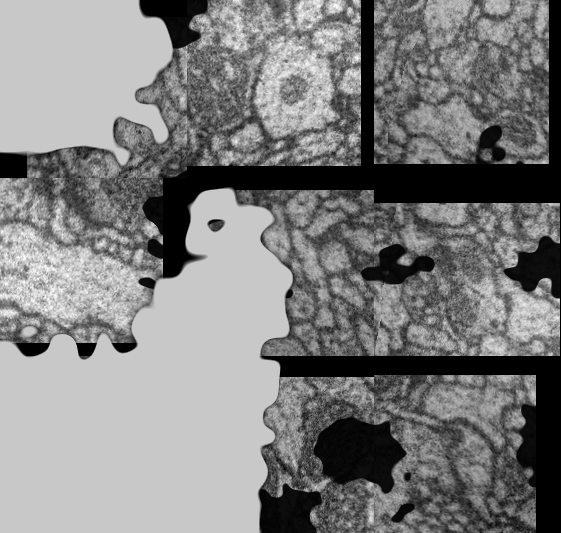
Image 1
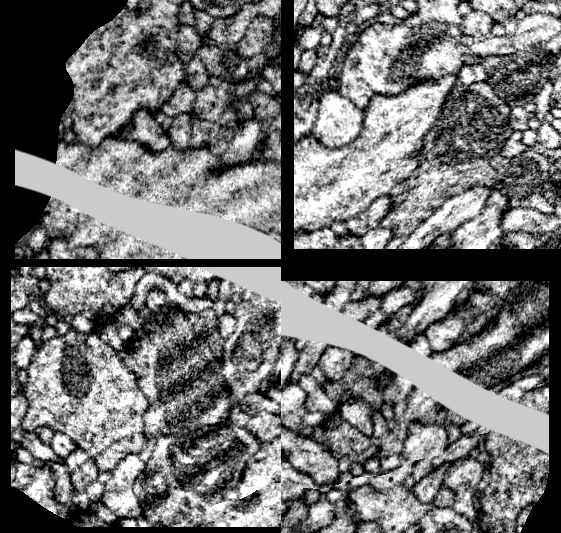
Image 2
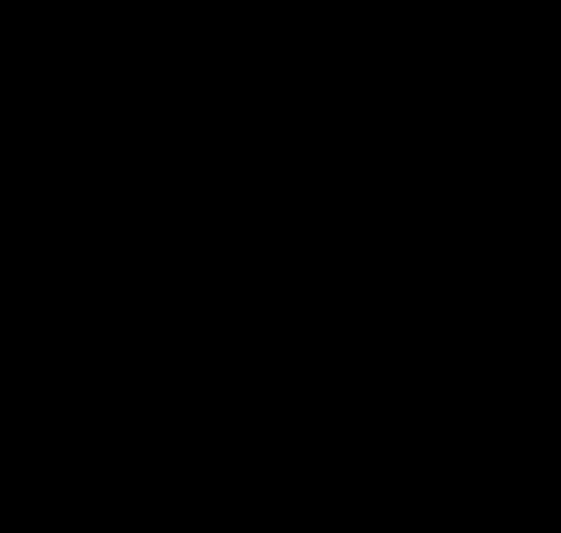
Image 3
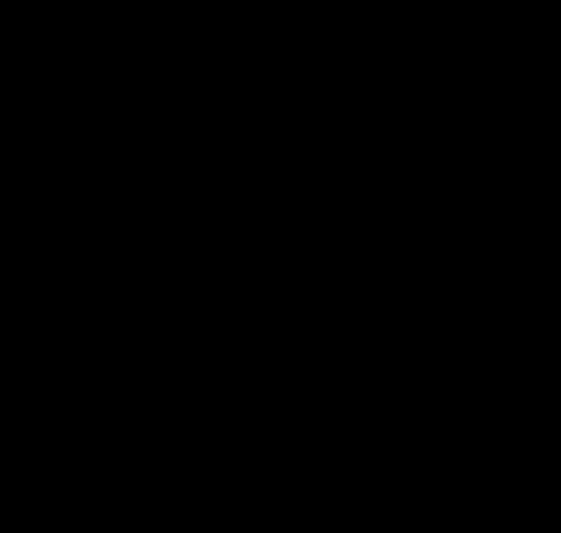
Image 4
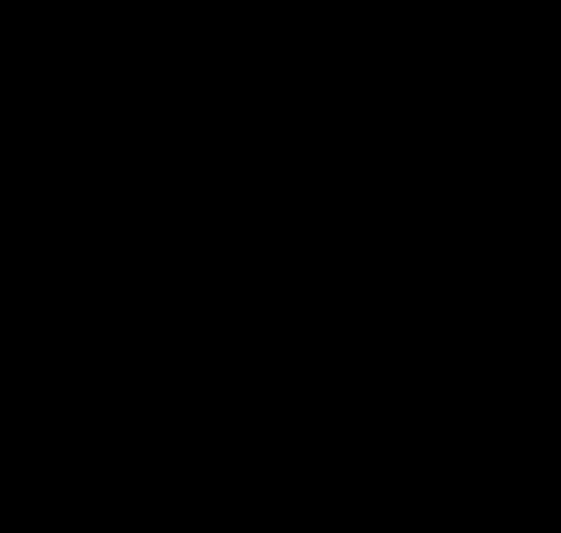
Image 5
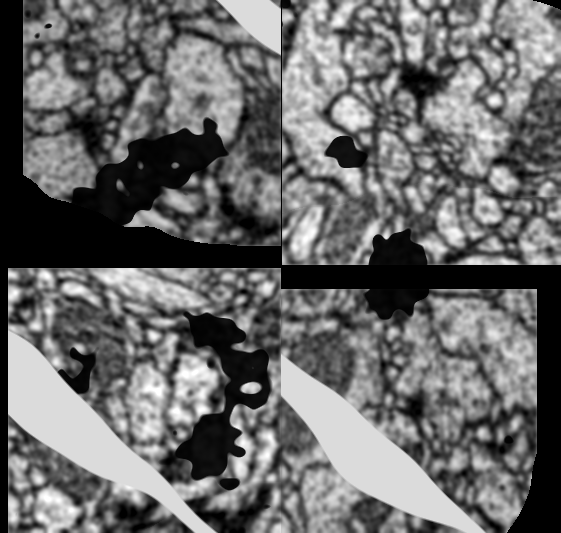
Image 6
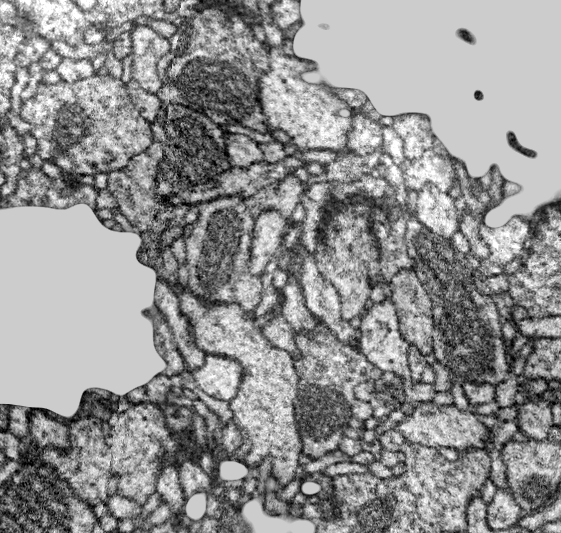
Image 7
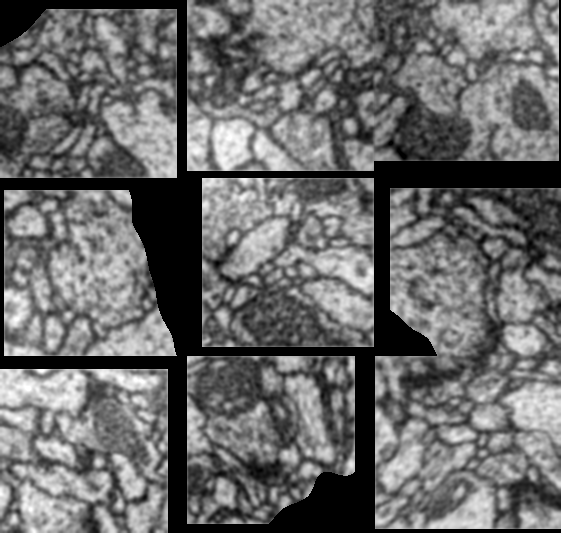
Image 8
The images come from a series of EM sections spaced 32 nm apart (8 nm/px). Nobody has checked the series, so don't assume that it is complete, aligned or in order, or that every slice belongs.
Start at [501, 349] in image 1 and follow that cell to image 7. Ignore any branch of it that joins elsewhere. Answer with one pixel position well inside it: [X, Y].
[480, 395]

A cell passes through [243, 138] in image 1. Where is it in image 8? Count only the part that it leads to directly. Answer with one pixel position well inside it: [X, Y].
[551, 367]

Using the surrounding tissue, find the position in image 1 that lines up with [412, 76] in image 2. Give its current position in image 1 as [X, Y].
[275, 472]

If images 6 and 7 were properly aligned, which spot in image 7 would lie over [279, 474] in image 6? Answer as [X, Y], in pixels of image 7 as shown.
[273, 284]

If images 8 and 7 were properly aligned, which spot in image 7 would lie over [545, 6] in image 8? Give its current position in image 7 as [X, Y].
[0, 192]

